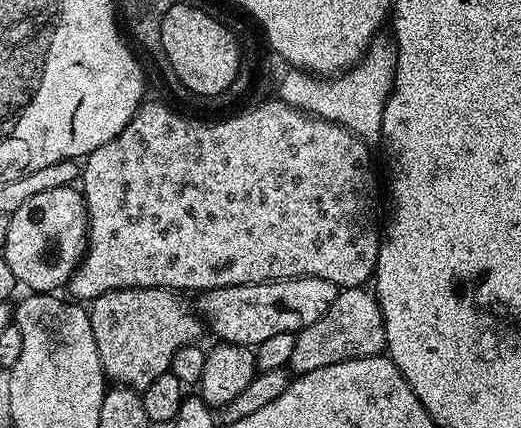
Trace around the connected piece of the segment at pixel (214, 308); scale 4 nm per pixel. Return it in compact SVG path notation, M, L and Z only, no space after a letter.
M291 277L285 281L235 285L201 292L198 309L207 328L213 329L221 342L255 347L262 343L262 339L283 333L297 334L301 329L310 327L310 323L318 323L318 319L330 311L330 303L334 303L337 292L338 287L326 279Z

